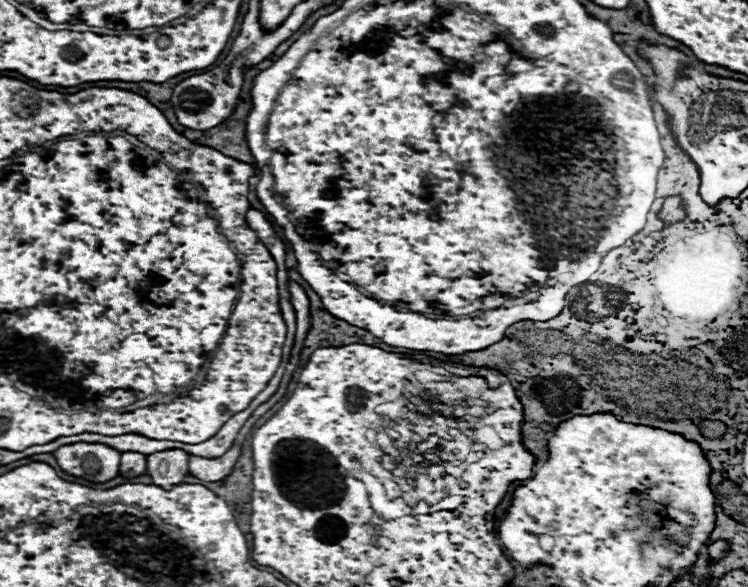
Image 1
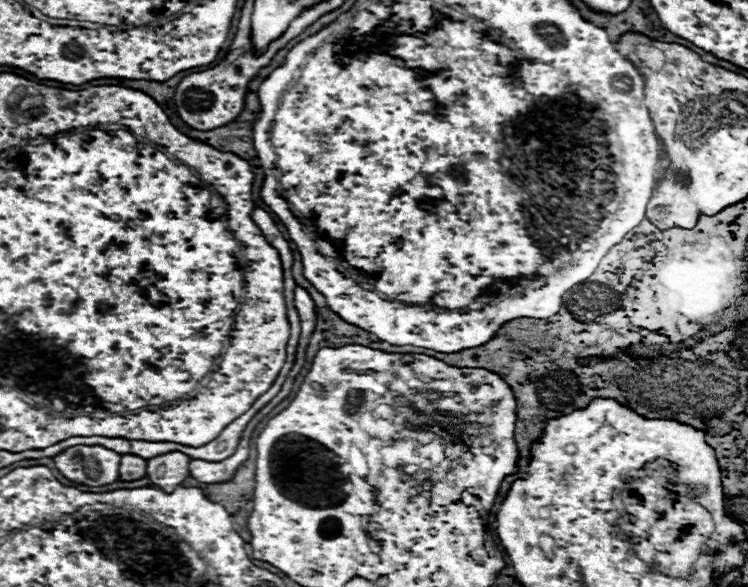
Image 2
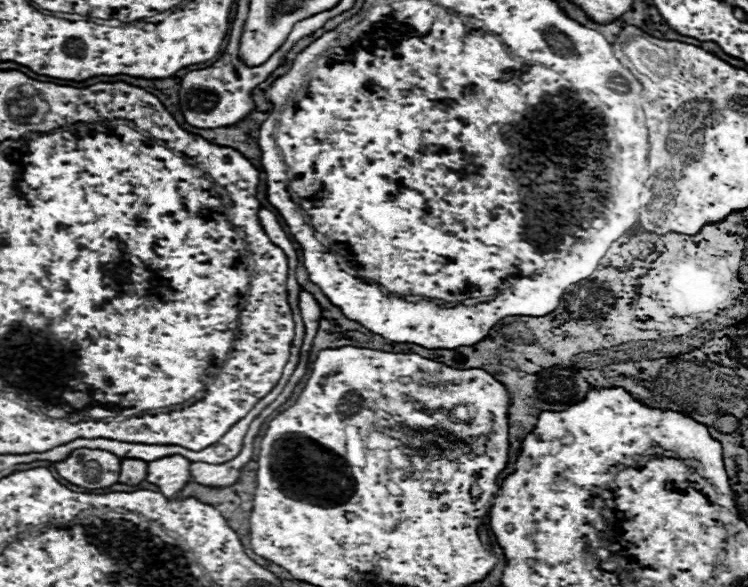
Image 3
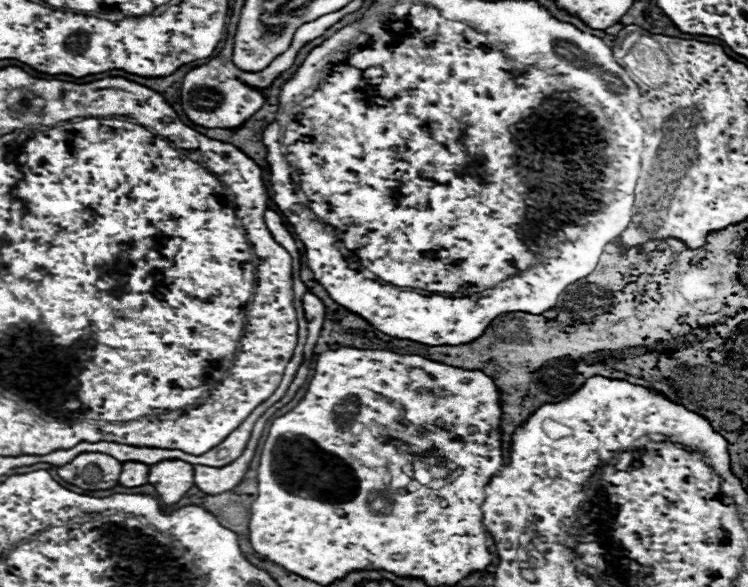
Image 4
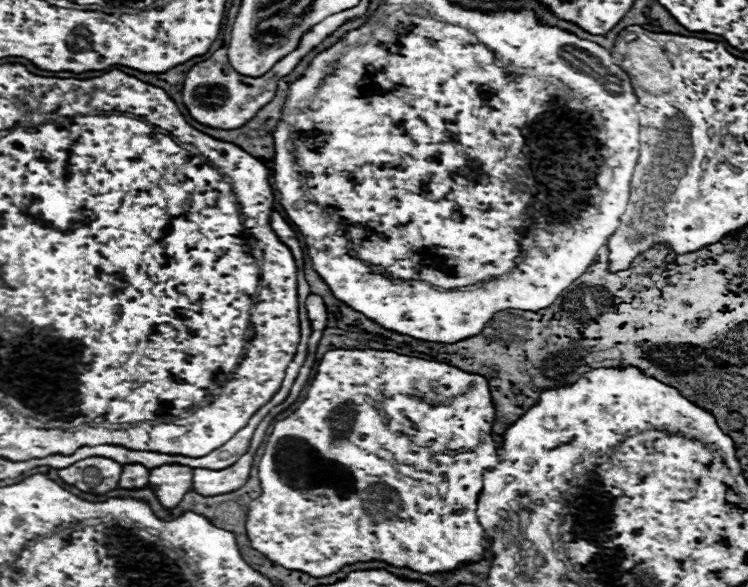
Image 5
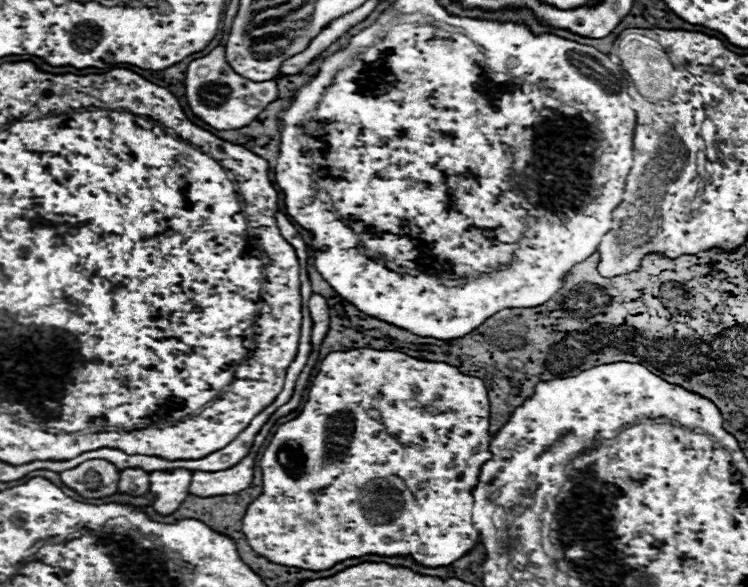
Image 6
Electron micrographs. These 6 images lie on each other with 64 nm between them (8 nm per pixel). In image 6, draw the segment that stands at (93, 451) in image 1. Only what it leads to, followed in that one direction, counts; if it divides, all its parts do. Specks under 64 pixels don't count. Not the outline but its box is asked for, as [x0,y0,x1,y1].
[60,460,120,498]

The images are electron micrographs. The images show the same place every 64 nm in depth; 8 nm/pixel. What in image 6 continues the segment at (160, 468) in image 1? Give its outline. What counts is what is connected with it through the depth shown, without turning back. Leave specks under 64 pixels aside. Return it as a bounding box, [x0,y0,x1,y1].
[150,470,192,516]

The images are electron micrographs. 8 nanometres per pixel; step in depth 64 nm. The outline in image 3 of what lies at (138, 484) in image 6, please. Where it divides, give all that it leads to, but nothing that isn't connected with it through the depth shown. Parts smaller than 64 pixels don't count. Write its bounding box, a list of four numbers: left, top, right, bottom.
[120,460,146,486]

